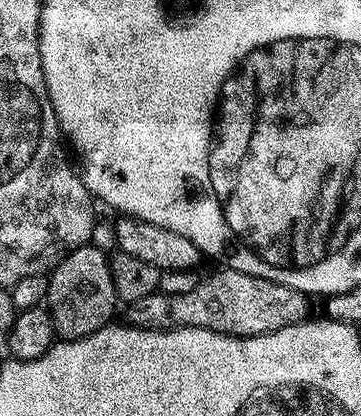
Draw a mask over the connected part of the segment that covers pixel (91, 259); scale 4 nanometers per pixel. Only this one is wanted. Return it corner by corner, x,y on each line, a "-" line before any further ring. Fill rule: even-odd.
89,243
66,255
48,277
46,308
52,316
52,326
61,341
77,341
94,331
103,329
113,320
112,312
118,309
114,281
108,267
110,257
106,252

